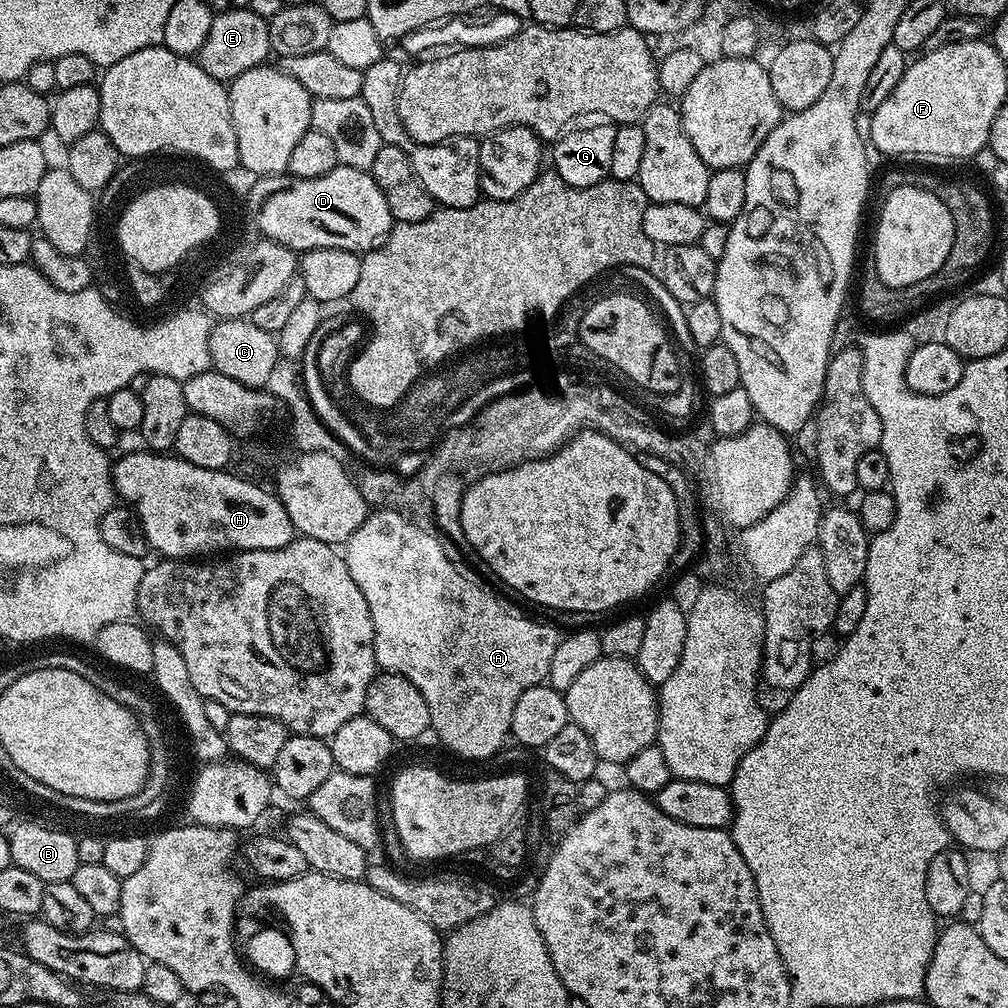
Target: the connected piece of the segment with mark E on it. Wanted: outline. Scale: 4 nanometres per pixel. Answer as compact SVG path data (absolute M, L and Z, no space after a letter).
M231 7L213 15L206 42L202 42L198 53L198 63L202 70L206 70L206 74L210 74L210 78L231 82L238 78L238 74L246 74L246 70L261 67L267 61L264 59L272 55L268 21L254 14L251 8Z

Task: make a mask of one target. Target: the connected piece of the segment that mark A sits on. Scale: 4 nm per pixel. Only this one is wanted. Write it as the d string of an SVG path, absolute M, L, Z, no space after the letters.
M390 508L369 511L365 521L352 534L347 543L343 545L342 555L346 562L346 570L350 570L351 578L362 592L362 597L370 610L370 621L373 623L373 646L376 655L377 669L392 672L409 679L418 688L418 692L426 700L429 706L431 731L452 752L465 756L468 760L484 760L492 756L504 744L504 739L509 739L512 730L512 719L514 718L514 706L518 706L518 698L526 694L534 686L545 683L550 674L550 662L554 659L554 650L558 650L558 642L562 635L552 624L543 624L532 616L527 616L516 604L511 604L504 596L499 596L478 573L472 568L459 568L454 561L448 557L446 549L440 545L441 537L435 531L427 532L419 528L403 511Z

